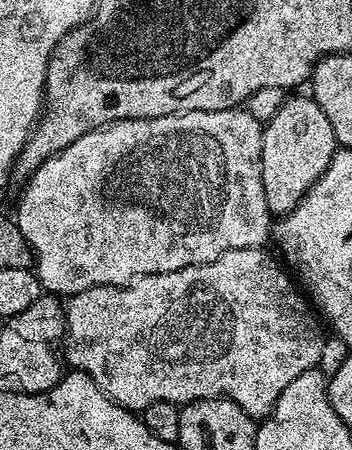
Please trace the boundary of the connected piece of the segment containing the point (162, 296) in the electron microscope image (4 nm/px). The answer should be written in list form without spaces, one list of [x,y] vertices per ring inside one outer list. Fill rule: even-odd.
[[[261,246],[224,251],[221,256],[208,264],[196,264],[193,267],[180,268],[175,272],[162,272],[158,275],[145,275],[137,278],[131,285],[122,287],[92,287],[88,291],[71,296],[64,307],[65,332],[62,336],[62,355],[68,358],[67,366],[89,375],[115,403],[122,405],[127,411],[143,413],[146,405],[154,405],[154,401],[170,401],[183,405],[199,399],[229,399],[239,404],[251,419],[267,420],[272,414],[282,389],[286,389],[286,385],[290,385],[294,377],[313,370],[319,364],[316,362],[324,355],[325,328],[294,279],[294,284],[292,284],[291,277],[287,275],[289,272],[282,266],[281,260],[279,258],[276,260],[266,250]]]

